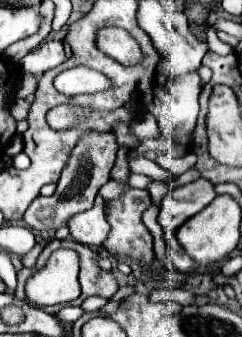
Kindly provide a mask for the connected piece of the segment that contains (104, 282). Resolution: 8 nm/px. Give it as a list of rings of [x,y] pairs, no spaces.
[[[52,239],[52,241],[44,247],[44,251],[40,253],[40,257],[38,257],[34,269],[44,267],[46,261],[48,261],[48,257],[50,257],[50,253],[56,251],[56,249],[60,249],[60,247],[66,247],[66,249],[76,251],[76,253],[78,253],[78,259],[80,259],[80,275],[78,275],[78,279],[80,279],[80,285],[82,285],[82,295],[80,295],[76,301],[72,301],[70,305],[82,305],[82,301],[84,301],[86,297],[92,297],[92,295],[100,295],[100,297],[110,299],[110,297],[118,291],[118,283],[116,283],[116,279],[112,277],[112,273],[98,269],[98,265],[96,265],[98,253],[94,253],[90,247],[86,247],[86,245],[82,245],[82,243],[76,243],[76,241]]]

